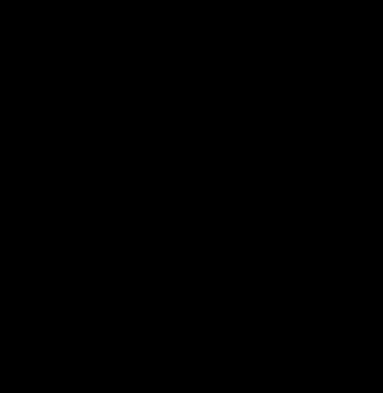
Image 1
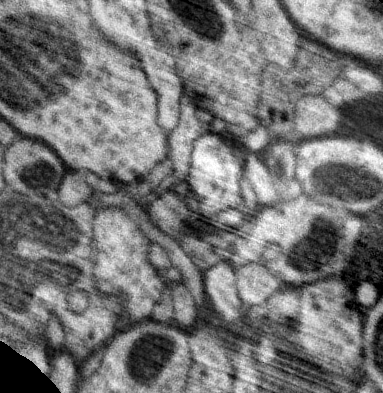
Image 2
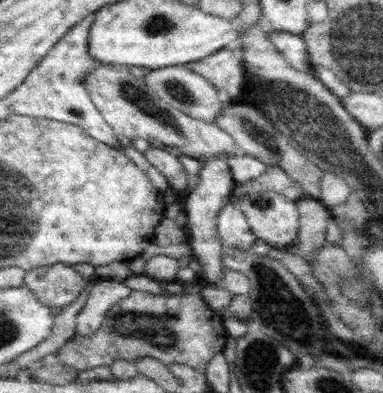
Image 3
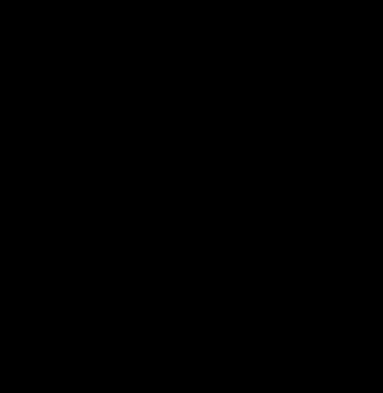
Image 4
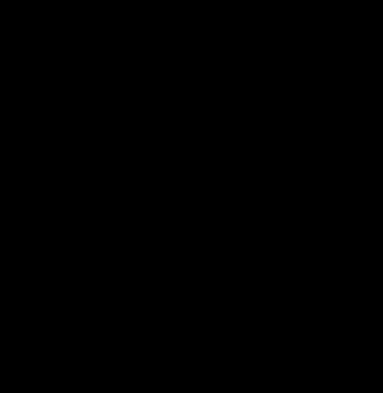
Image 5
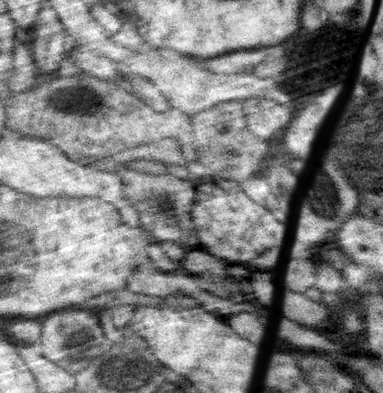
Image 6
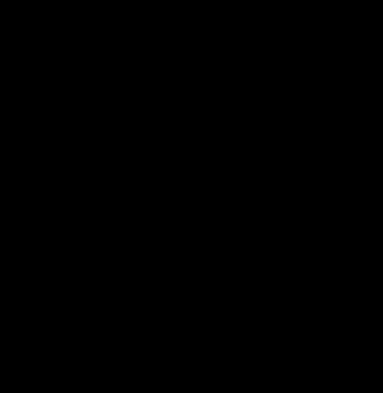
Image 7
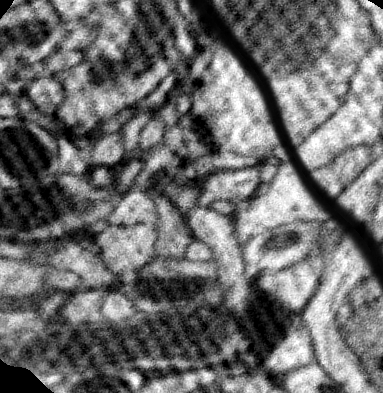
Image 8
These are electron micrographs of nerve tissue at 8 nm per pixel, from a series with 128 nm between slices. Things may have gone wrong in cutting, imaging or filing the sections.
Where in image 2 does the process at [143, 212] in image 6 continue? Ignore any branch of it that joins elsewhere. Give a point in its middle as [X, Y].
[181, 138]

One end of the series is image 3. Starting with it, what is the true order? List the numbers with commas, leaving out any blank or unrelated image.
3, 8, 2, 6

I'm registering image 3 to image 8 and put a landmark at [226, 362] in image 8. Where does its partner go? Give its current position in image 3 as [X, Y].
[319, 80]

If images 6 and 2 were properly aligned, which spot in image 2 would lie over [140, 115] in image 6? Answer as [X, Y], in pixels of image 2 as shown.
[224, 47]

